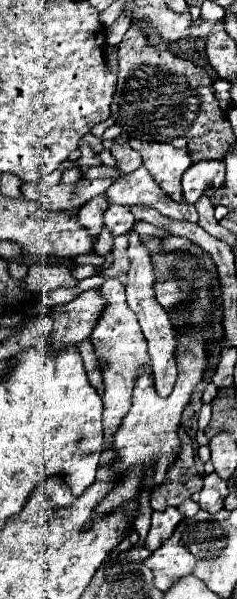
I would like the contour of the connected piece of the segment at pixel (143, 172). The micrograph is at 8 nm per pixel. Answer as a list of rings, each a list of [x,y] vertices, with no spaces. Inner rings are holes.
[[[140,166],[138,170],[130,172],[128,176],[120,178],[118,182],[114,182],[108,190],[106,190],[106,196],[108,196],[108,202],[110,204],[126,204],[126,206],[132,206],[132,204],[138,204],[142,202],[144,206],[150,206],[150,208],[156,208],[162,216],[168,216],[172,220],[184,220],[184,222],[198,222],[198,212],[192,204],[186,204],[186,202],[174,202],[170,196],[164,194],[164,190],[154,182],[154,178],[150,176],[150,172]]]

